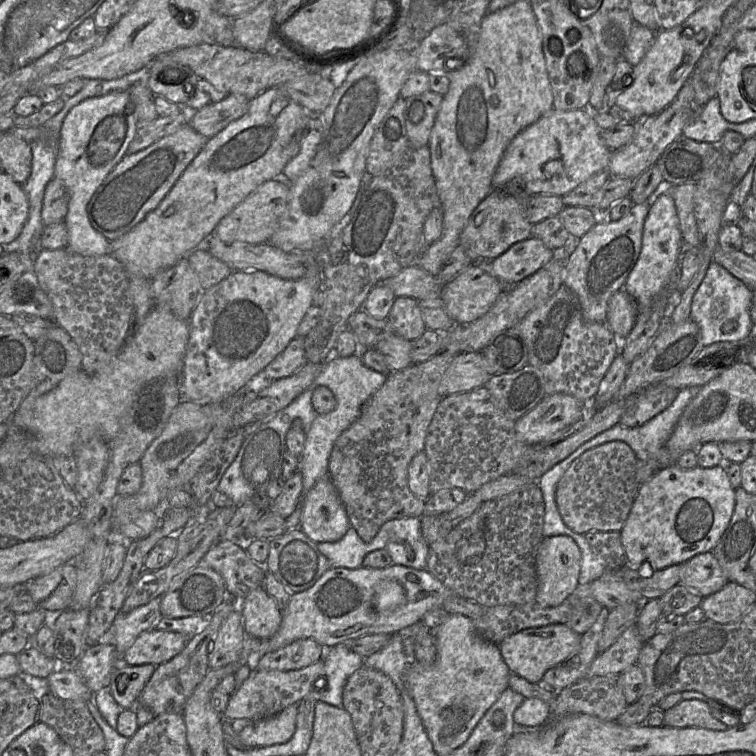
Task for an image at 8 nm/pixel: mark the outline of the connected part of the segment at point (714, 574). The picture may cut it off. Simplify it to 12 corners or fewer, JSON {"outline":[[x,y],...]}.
{"outline":[[711,551],[683,563],[679,584],[702,598],[727,577]]}

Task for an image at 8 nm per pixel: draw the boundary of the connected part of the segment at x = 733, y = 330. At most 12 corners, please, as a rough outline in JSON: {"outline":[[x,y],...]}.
{"outline":[[714,258],[692,299],[703,345],[750,340],[753,291]]}

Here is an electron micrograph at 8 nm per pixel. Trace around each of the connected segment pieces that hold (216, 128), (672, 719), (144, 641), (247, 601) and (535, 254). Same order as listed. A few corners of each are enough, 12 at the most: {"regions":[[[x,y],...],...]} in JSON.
{"regions":[[[244,95],[196,109],[188,124],[209,139],[243,116]],[[698,699],[664,712],[664,726],[729,728]],[[158,628],[142,632],[121,659],[158,666],[177,656],[184,635]],[[264,587],[238,600],[247,634],[266,639],[283,611]],[[531,236],[485,265],[507,287],[547,265],[557,252]]]}

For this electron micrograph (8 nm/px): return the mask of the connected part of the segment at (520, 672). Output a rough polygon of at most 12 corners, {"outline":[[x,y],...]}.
{"outline":[[567,624],[521,630],[499,646],[511,673],[538,683],[578,650]]}

